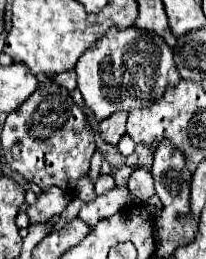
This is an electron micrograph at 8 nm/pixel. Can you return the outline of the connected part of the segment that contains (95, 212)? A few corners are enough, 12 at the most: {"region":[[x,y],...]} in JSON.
{"region":[[116,185],[80,209],[90,227],[122,211],[130,201],[128,185]]}

